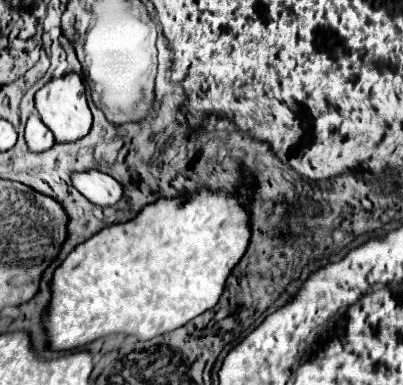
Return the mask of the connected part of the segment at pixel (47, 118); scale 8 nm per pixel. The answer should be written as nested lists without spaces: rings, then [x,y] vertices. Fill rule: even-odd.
[[[70,72],[66,76],[52,78],[48,84],[44,84],[36,92],[34,102],[36,102],[36,110],[40,112],[44,124],[48,124],[48,128],[54,132],[56,142],[74,142],[90,132],[92,112],[86,104],[86,92],[84,92],[84,82],[80,74]]]

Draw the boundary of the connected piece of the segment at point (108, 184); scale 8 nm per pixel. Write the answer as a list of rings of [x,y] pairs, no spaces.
[[[100,170],[72,172],[70,178],[74,188],[98,206],[112,206],[122,198],[120,182],[116,182],[110,174],[104,174]]]

